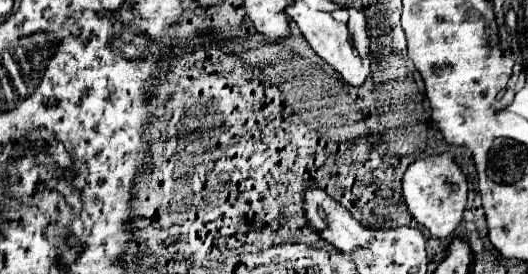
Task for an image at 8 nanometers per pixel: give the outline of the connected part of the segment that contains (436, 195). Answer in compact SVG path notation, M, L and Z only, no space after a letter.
M451 153L417 159L403 175L403 195L409 213L429 229L431 237L445 239L461 223L467 203L467 179Z

